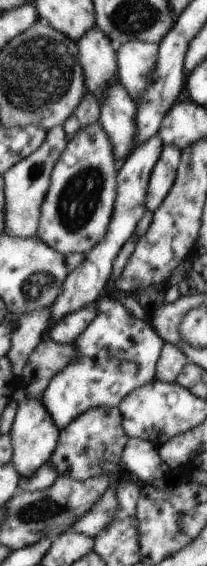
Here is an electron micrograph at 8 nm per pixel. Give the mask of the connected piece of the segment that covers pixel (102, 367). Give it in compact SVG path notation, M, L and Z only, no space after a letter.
M102 294L94 305L97 317L74 342L77 360L72 360L50 381L41 398L60 431L87 411L117 407L136 389L150 385L156 379L158 360L166 344L149 320L135 319L119 300L108 294Z

